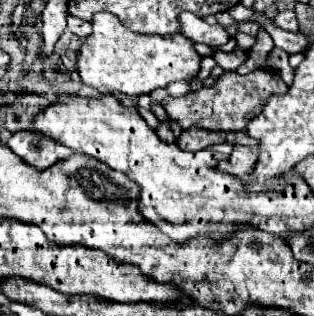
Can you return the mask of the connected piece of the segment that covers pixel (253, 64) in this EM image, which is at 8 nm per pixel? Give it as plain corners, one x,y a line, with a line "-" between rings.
260,29
256,45
250,49
246,61
235,72
245,75
260,68
265,63
269,52
273,49
273,45
270,35
264,29

